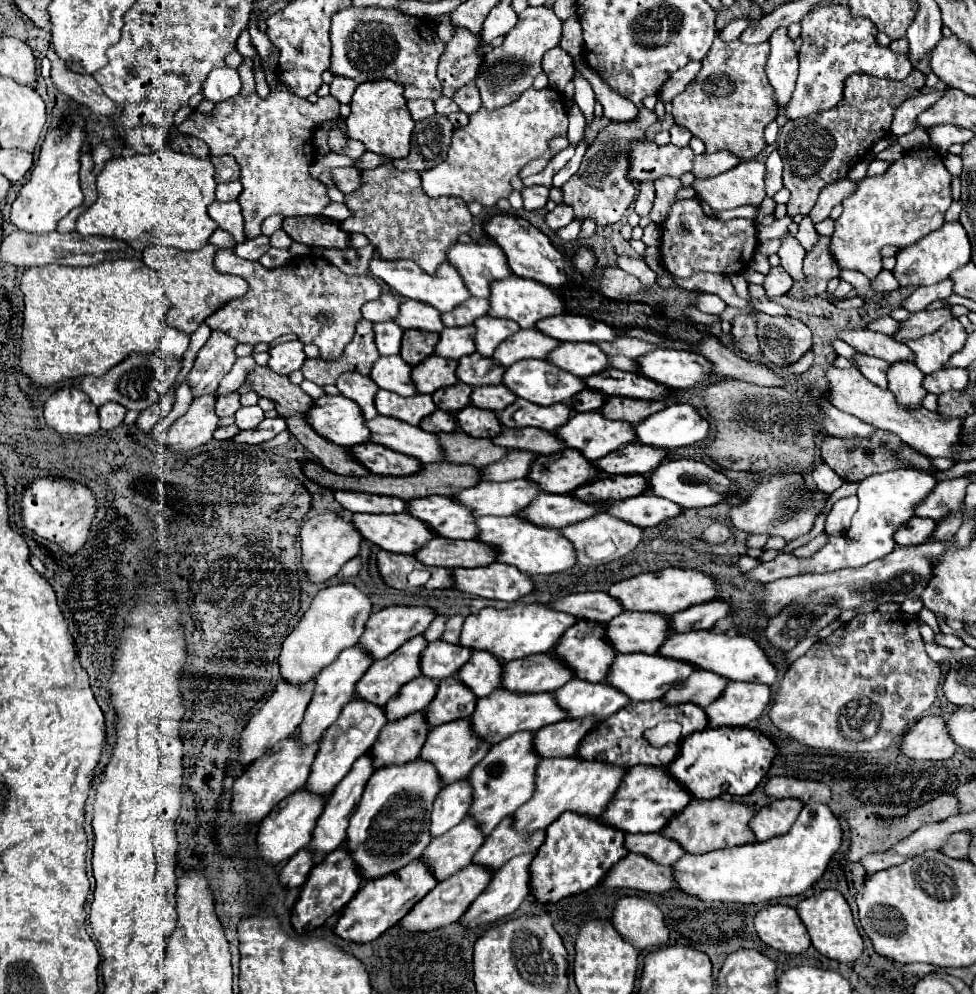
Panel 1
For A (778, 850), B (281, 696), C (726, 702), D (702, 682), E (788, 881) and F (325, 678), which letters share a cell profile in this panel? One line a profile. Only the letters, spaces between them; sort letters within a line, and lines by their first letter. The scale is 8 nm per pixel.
A E
B
C
D
F

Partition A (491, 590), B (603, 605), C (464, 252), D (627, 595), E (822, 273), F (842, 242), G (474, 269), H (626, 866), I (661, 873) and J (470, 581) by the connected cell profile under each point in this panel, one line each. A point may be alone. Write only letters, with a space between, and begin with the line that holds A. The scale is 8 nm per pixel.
A J
B
C G
D
E
F
H I

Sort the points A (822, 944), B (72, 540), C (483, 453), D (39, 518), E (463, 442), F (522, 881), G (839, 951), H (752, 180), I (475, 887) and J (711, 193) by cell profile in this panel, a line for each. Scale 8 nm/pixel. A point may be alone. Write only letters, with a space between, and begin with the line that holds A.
A G
B D
C E
F
H J
I

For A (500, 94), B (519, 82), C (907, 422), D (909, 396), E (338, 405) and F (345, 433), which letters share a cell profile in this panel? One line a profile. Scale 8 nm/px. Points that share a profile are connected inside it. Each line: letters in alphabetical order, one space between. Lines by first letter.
A B
C
D
E F

